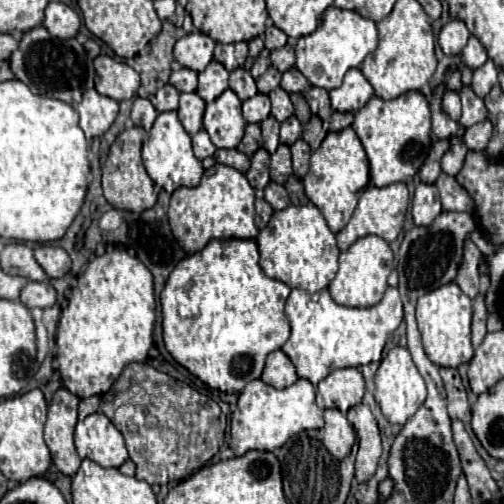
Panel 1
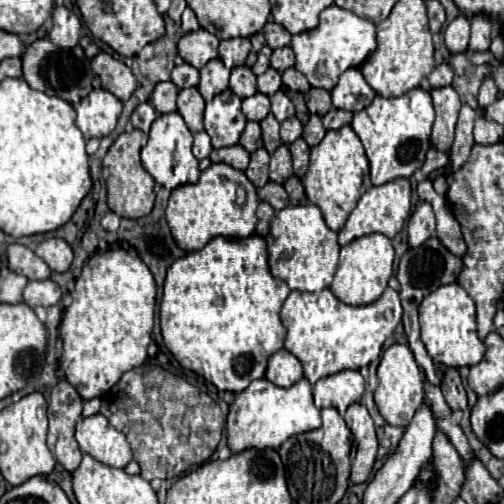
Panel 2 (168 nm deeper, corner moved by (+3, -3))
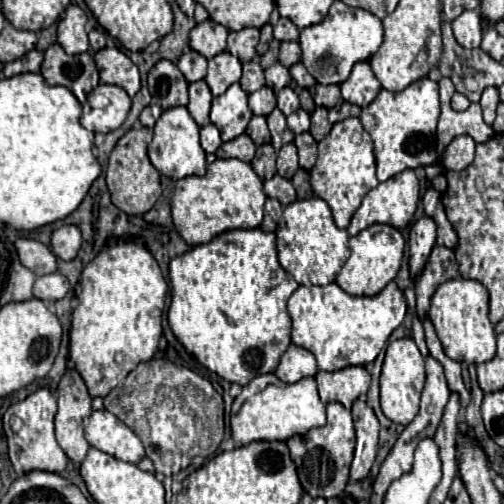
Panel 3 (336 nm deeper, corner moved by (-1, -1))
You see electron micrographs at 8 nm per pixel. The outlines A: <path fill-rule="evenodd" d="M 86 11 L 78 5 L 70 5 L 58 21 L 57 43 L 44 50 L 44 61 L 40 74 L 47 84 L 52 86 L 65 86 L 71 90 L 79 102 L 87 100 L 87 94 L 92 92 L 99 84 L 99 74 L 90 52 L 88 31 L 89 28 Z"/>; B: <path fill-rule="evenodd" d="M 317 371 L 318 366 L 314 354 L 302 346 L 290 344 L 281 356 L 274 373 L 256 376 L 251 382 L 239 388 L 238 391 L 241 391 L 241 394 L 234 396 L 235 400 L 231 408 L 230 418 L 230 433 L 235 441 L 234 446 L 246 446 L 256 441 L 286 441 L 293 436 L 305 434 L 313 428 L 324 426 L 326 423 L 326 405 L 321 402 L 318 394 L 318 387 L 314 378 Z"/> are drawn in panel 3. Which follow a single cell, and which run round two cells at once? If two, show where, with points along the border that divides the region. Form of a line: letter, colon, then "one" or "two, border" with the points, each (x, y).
A: two, border (57, 43), (70, 55), (89, 52)
B: two, border (273, 373), (287, 383), (306, 376), (313, 377)

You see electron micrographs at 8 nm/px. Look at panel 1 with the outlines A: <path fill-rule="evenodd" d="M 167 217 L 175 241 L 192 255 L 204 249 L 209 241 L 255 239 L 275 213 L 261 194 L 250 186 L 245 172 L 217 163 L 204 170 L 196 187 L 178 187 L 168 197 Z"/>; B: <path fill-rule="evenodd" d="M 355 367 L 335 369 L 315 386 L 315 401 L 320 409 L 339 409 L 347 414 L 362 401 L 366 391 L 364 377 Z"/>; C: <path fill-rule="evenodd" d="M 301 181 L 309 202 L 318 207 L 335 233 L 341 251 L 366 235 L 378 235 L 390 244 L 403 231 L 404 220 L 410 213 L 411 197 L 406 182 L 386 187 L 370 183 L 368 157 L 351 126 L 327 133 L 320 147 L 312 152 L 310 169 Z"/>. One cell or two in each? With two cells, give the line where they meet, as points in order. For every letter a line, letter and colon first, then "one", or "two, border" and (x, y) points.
A: two, border (256, 194), (254, 198), (254, 224), (259, 229)
B: one
C: two, border (370, 183), (360, 193), (357, 204), (347, 223), (335, 234)

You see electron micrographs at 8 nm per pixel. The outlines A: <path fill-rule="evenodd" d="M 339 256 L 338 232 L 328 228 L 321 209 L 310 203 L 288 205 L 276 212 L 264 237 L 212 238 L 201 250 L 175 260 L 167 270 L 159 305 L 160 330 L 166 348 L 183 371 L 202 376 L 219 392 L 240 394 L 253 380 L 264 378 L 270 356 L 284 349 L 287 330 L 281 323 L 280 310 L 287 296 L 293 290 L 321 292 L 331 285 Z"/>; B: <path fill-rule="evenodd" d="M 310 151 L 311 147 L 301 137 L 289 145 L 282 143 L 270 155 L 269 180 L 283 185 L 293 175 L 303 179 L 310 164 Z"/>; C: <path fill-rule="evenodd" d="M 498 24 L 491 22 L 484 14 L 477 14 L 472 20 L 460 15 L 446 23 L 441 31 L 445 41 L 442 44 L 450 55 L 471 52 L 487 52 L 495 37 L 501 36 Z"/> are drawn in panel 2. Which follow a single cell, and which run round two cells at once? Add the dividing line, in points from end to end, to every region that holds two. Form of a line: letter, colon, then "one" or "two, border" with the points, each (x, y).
A: two, border (264, 237), (270, 272), (291, 290)
B: two, border (288, 145), (291, 160), (294, 174)
C: two, border (470, 21), (469, 37), (467, 52)

